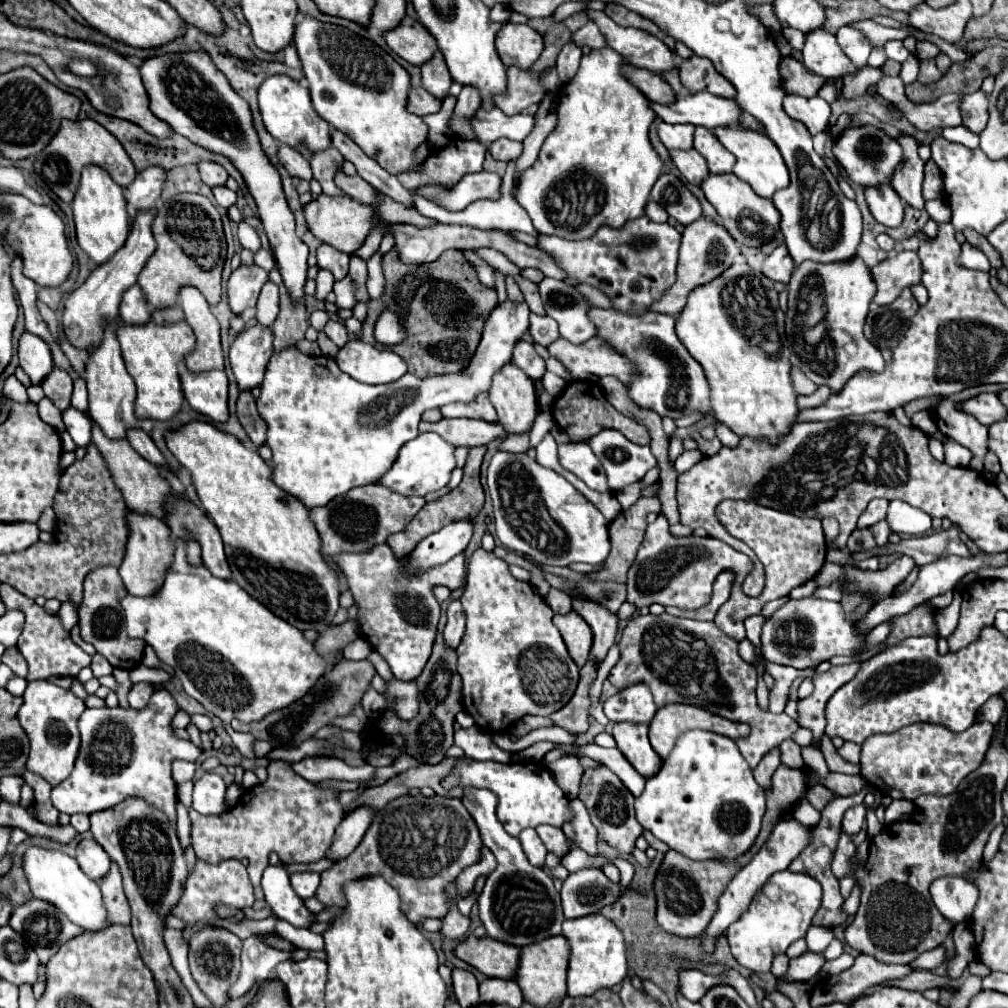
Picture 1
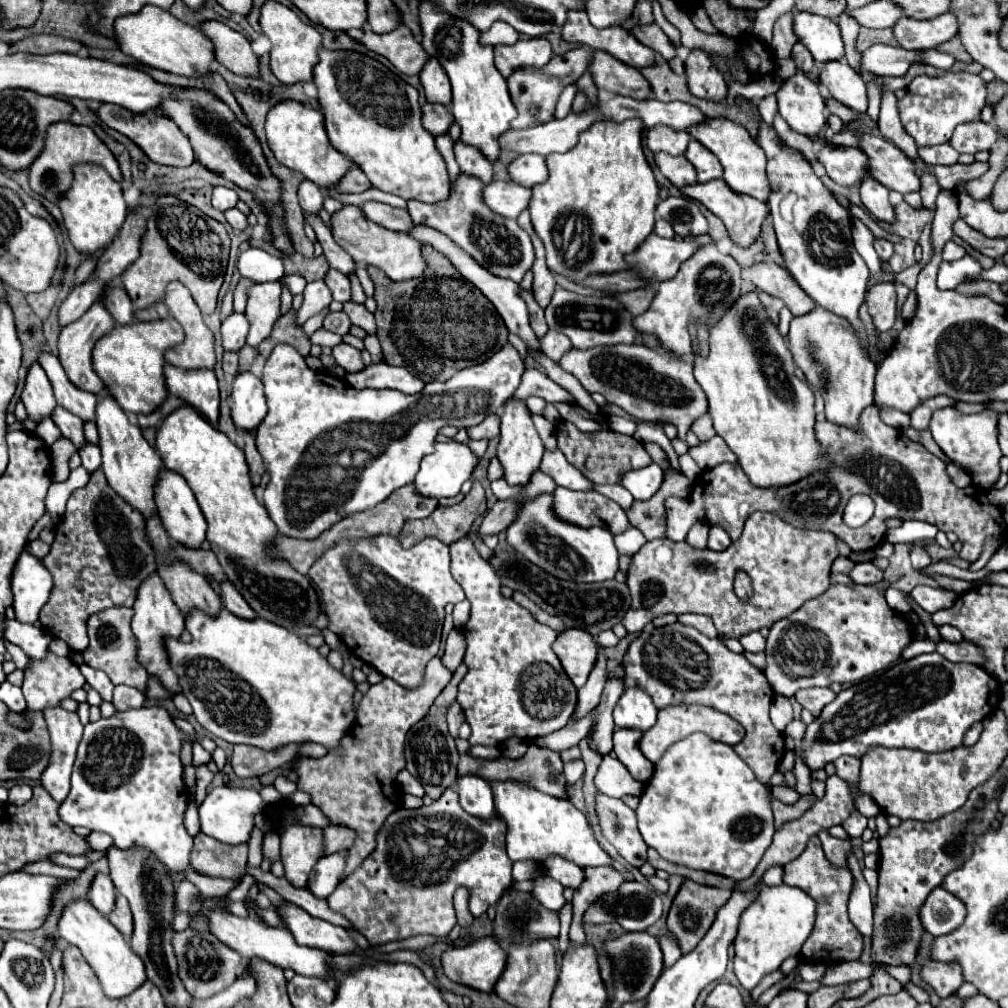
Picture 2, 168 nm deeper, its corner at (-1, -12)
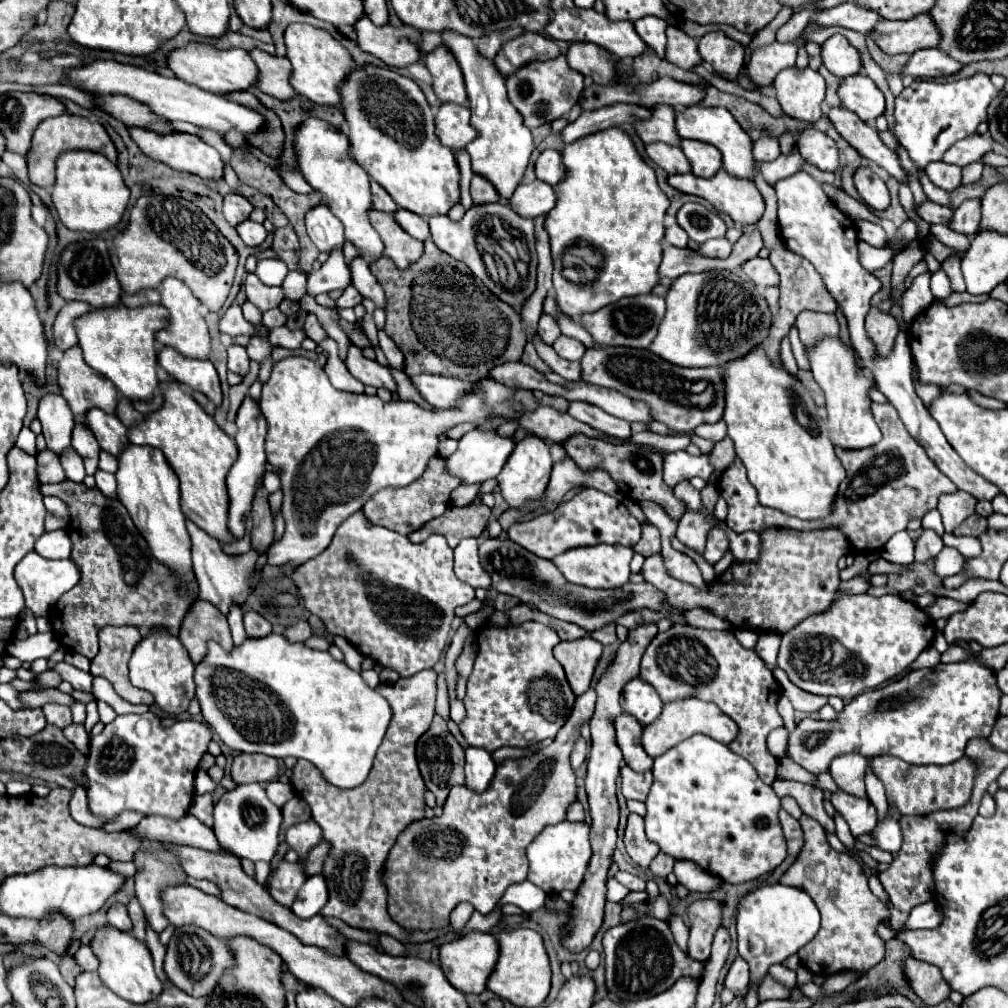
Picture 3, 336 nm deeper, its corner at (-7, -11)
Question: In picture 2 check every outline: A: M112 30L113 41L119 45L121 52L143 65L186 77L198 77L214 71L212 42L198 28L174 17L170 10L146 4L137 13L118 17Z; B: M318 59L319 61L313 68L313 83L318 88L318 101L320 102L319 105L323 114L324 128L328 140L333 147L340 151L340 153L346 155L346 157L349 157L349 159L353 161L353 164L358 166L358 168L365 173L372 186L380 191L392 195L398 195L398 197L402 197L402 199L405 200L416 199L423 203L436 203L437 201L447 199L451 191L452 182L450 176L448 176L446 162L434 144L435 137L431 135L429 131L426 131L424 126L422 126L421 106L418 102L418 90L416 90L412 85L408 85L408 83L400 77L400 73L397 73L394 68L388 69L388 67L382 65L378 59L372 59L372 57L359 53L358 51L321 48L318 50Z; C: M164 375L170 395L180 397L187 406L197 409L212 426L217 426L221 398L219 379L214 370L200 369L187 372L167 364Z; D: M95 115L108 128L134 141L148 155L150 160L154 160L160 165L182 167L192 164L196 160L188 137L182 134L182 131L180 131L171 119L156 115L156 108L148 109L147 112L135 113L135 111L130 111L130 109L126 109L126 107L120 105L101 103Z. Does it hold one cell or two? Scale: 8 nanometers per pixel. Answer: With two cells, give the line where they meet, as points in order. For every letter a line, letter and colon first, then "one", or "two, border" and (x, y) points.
A: one
B: one
C: one
D: one

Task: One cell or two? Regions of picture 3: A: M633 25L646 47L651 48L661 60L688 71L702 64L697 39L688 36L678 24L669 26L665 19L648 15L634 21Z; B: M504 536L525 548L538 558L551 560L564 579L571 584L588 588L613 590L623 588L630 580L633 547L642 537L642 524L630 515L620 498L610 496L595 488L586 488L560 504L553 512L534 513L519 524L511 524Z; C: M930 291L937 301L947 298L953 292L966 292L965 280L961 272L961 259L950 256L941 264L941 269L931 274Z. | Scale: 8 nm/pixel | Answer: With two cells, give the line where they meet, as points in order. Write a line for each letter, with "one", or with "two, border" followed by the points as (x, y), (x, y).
A: two, border (668, 25), (665, 29), (665, 56), (667, 60)
B: two, border (632, 547), (598, 543), (564, 551), (551, 561)
C: two, border (940, 269), (948, 278), (953, 291)

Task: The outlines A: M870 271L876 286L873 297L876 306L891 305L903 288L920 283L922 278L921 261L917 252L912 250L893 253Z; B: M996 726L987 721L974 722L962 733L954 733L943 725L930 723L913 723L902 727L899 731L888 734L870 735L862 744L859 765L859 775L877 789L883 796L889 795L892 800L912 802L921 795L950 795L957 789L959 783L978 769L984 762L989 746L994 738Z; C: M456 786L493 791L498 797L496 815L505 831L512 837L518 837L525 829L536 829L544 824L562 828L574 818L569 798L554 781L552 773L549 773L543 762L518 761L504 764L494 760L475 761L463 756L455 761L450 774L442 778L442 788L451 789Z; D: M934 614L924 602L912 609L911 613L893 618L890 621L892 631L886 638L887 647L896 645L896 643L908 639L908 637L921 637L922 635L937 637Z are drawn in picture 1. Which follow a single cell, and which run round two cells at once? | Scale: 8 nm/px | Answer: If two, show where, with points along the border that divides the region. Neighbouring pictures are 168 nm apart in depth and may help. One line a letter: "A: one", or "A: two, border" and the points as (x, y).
A: one
B: one
C: one
D: one

